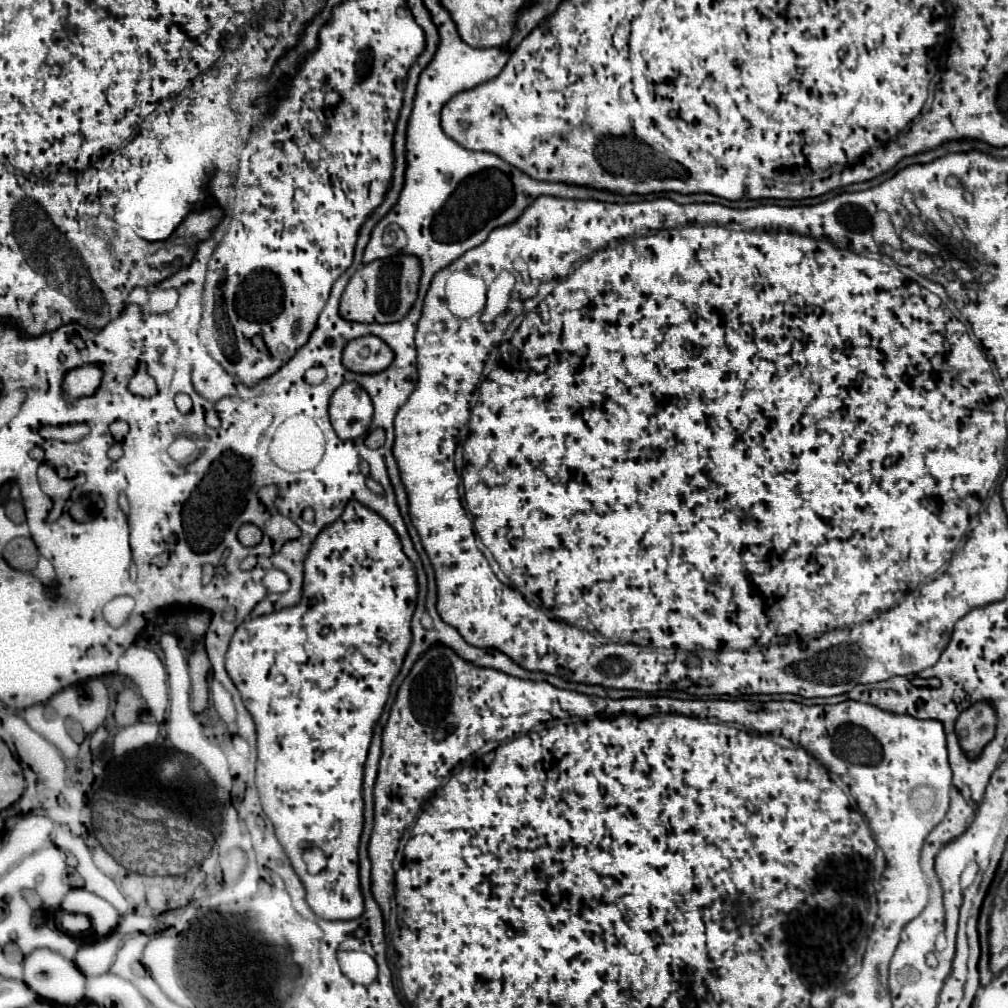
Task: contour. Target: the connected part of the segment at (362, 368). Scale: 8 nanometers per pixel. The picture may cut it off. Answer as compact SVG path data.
M375 335L349 341L343 349L343 367L353 373L379 373L393 361L393 351Z

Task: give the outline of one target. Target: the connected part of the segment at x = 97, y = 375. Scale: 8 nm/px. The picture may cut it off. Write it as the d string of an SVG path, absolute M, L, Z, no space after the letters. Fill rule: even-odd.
M85 365L69 371L63 381L63 389L69 399L77 399L83 395L93 395L101 383L101 369L99 365Z

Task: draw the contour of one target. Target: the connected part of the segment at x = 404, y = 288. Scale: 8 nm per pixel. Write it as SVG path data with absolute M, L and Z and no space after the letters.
M401 253L401 257L371 261L365 267L361 267L345 287L339 305L339 315L347 321L357 323L395 323L409 313L413 301L417 299L419 277L421 265L419 259L413 255Z

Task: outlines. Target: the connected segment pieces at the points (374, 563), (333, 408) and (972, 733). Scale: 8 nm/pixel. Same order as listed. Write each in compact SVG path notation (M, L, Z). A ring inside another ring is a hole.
M349 503L347 507L345 507L345 511L343 511L343 515L335 521L335 523L331 523L331 525L327 525L319 535L317 535L317 539L313 541L313 545L311 545L311 551L309 551L309 555L307 555L307 559L305 559L305 583L303 583L303 599L297 603L297 605L293 605L293 607L287 607L287 609L281 609L281 611L275 611L275 613L269 613L269 615L261 615L261 617L255 617L255 619L247 619L247 621L243 621L239 627L237 627L237 631L235 631L235 635L233 635L233 641L231 641L231 645L229 645L229 653L225 655L225 665L227 665L227 669L229 669L229 677L233 677L233 683L237 685L237 689L239 689L239 693L241 693L241 697L243 697L243 701L245 701L245 707L249 709L249 713L253 713L253 719L255 719L255 725L257 725L257 751L259 751L259 757L257 757L257 789L259 789L259 797L261 797L261 805L263 805L263 809L265 809L265 815L271 819L271 823L273 823L273 827L275 827L275 833L277 833L277 839L281 841L281 845L283 845L283 849L287 851L287 855L289 855L289 859L291 859L291 865L293 865L293 869L295 869L295 873L299 875L299 879L303 881L303 885L305 885L305 891L307 891L307 903L309 903L309 907L321 917L321 919L331 919L331 921L349 921L349 919L357 919L357 917L361 917L363 915L363 911L365 911L365 905L363 905L363 895L361 895L361 887L359 887L359 855L357 855L357 849L359 849L359 837L361 837L361 829L363 829L363 765L365 765L365 759L367 759L367 749L369 749L369 743L371 743L371 735L373 735L373 725L377 723L377 719L381 717L381 711L383 711L383 707L385 707L385 703L387 703L387 697L389 697L389 689L391 689L391 683L393 683L393 679L397 677L397 673L399 673L399 669L401 669L401 665L403 665L403 659L405 659L405 653L407 651L373 651L373 627L369 625L369 627L361 627L361 629L355 629L355 633L351 631L351 625L349 625L349 629L345 627L345 635L343 635L343 627L333 627L333 621L411 621L411 617L413 617L413 611L415 611L415 603L417 603L417 575L415 575L415 567L413 567L413 563L407 559L407 555L401 551L401 543L399 543L399 537L397 537L397 533L395 533L395 529L383 519L383 517L379 517L373 509L369 509L369 507L365 507L365 505L361 505L361 503ZM301 847L319 847L323 853L325 853L325 857L327 857L327 867L319 873L319 875L311 875L309 871L307 871L307 865L305 865L305 859L303 859L303 851L305 849L301 849Z
M343 383L329 401L331 425L339 439L359 439L367 433L373 417L373 405L365 389L357 383Z
M985 701L971 705L959 715L955 723L955 733L959 737L959 747L969 759L977 759L983 747L995 737L995 725L995 711Z

